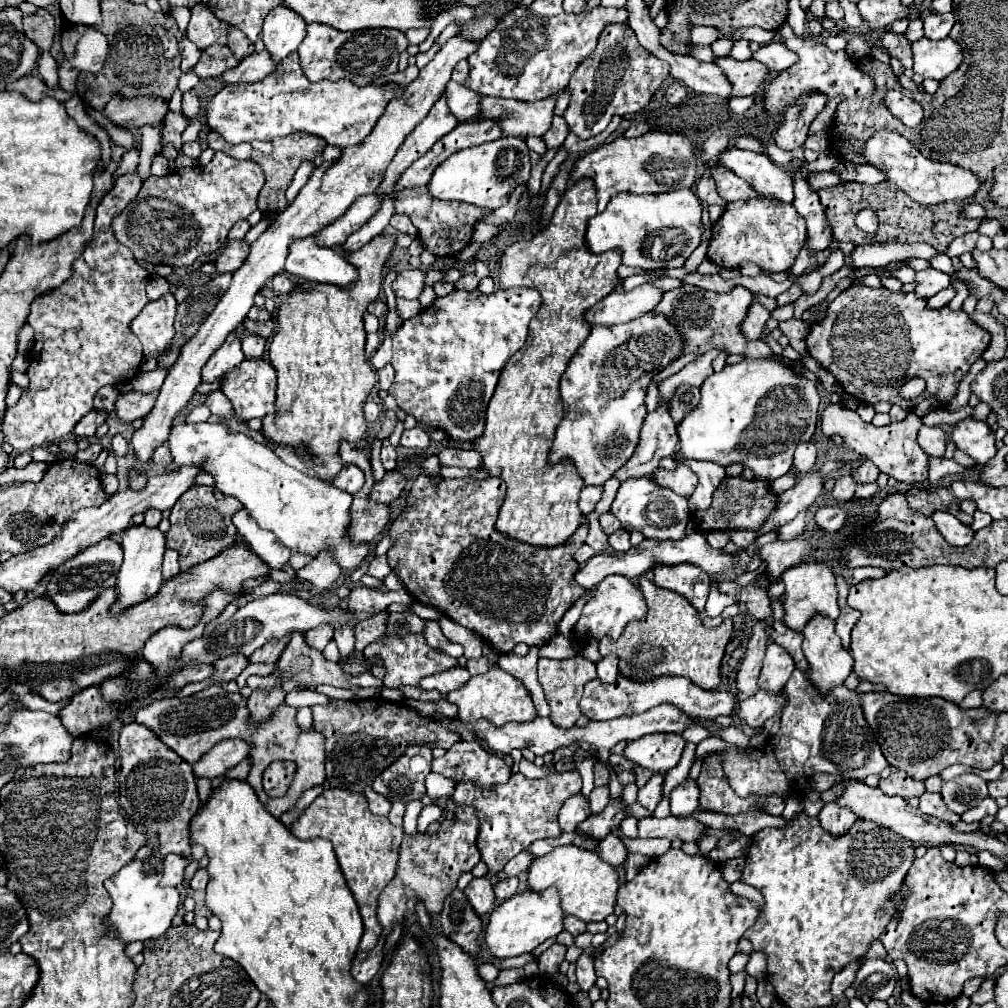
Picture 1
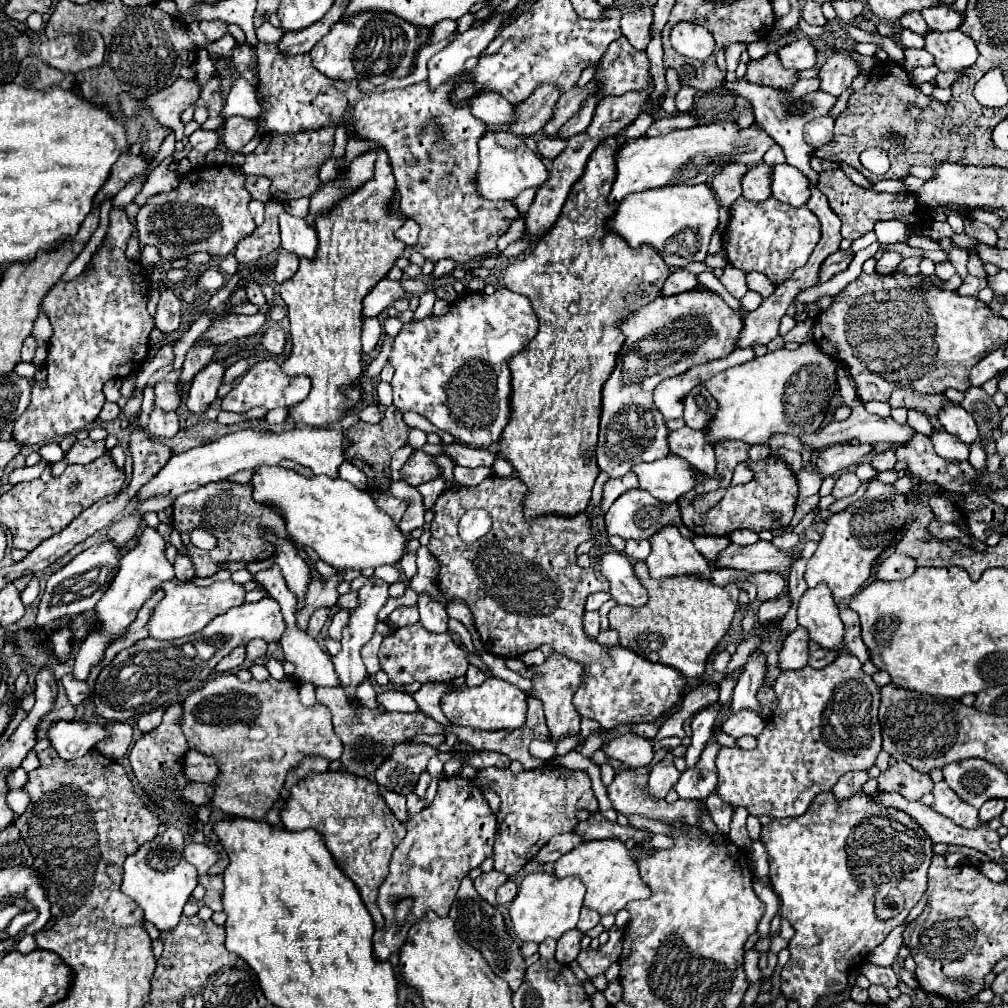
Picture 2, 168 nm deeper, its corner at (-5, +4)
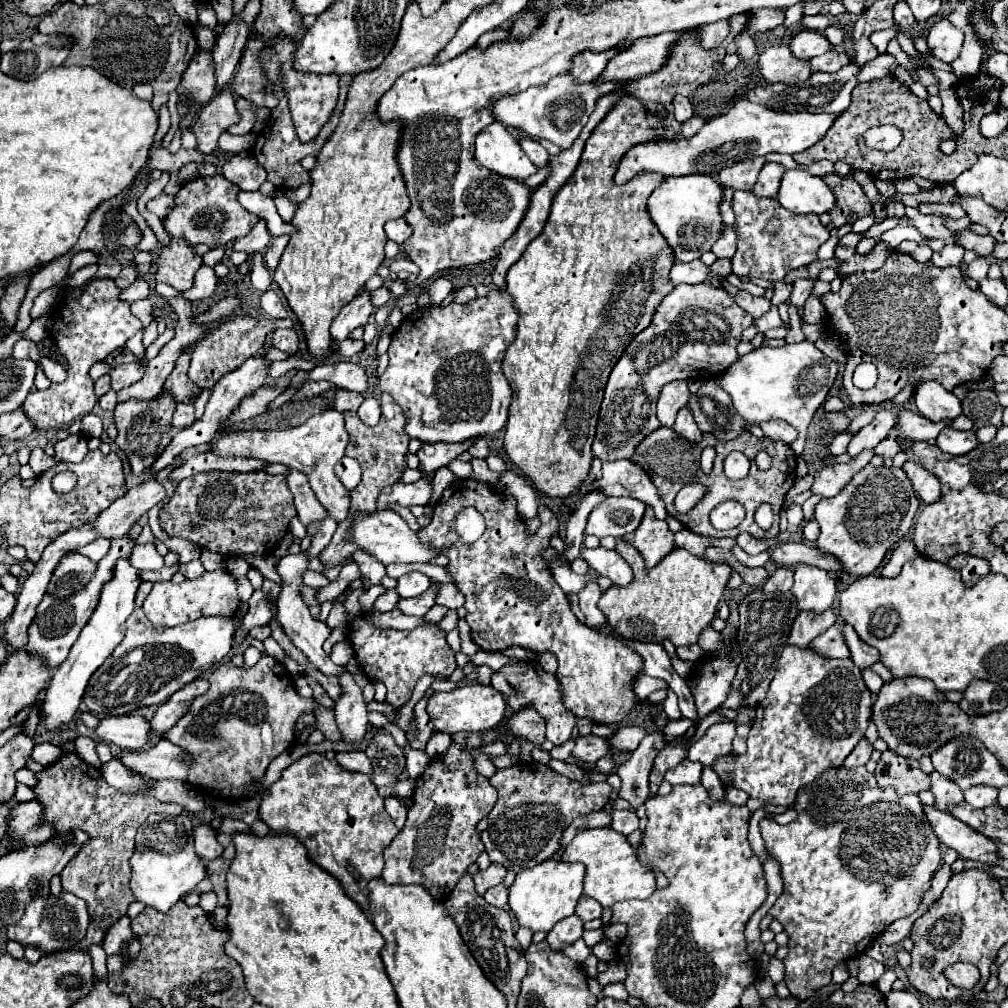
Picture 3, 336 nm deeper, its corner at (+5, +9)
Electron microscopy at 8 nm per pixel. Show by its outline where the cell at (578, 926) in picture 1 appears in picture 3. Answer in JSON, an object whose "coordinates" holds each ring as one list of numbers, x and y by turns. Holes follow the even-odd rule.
{"coordinates":[[585,895,579,897,577,907,575,907,575,915,577,915,581,921,597,919,597,917,601,917,601,911,603,911,603,907,601,907,595,899,589,899,589,897,585,897]]}

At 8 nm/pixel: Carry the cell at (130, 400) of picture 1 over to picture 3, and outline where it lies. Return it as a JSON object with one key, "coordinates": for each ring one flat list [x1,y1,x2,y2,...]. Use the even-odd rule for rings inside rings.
{"coordinates":[[185,351,185,355,181,355,181,359,177,359,173,373,167,377,167,381,163,385,163,391,171,393,175,401,185,401,185,399,189,399,189,395,201,393,201,389,187,377,189,361,191,361,191,351]]}

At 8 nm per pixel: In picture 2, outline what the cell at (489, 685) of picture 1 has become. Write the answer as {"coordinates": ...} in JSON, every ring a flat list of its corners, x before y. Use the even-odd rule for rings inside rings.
{"coordinates":[[489,676,481,686,467,688,461,692,449,692,441,698,441,710,447,720,455,726,467,726,475,730,515,730,525,724,527,696,517,686]]}

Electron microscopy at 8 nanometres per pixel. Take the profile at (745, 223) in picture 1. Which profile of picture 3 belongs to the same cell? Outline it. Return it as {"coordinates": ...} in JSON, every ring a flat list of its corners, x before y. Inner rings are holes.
{"coordinates":[[751,191,733,193,737,253,731,259,735,275,781,281,789,271,815,261,817,249,829,239,829,231,815,213,789,213,775,199,759,199]]}

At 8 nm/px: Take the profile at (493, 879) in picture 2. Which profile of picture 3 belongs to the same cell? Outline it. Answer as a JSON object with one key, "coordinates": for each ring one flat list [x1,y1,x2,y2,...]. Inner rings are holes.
{"coordinates":[[491,863,487,869,479,869,475,875,473,875,473,881,475,881,475,889,479,895,485,895,485,891,489,887,495,887,497,883,503,881,505,877,505,867,497,865,497,863]]}

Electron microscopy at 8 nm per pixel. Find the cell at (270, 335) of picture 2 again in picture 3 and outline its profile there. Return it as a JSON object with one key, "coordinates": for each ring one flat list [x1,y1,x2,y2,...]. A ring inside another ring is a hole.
{"coordinates":[[275,329,271,335,271,345,289,355,297,353,297,343,299,343,299,339,293,329]]}

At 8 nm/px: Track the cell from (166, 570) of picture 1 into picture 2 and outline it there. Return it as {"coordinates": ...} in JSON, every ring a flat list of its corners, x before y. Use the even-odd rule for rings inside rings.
{"coordinates":[[181,554,177,556,177,560,175,560,175,576,181,582,191,582,195,578,195,568,193,568,193,564,191,564,191,560,187,556,181,556]]}

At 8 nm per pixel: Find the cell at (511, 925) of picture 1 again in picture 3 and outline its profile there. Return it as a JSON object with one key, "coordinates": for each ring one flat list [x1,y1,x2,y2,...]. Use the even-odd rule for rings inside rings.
{"coordinates":[[547,859,531,869,517,873,513,885,509,887,509,907,517,917,521,927,531,931,551,931,553,925,575,913,575,903,583,891,583,863,563,863,557,859]]}

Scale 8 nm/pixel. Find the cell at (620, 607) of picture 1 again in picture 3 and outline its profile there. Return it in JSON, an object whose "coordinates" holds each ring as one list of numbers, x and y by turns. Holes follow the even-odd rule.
{"coordinates":[[597,547,597,549,583,549,581,557,603,577,611,579,613,585,617,587,625,587,631,583,633,573,631,567,625,563,625,559,621,559,621,555,617,555,615,551,609,551,605,547]]}

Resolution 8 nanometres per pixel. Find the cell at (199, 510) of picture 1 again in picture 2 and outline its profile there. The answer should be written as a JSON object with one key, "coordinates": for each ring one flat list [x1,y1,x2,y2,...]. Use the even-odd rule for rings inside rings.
{"coordinates":[[229,480,205,484,203,488,197,488,195,492,187,492,187,496,179,496,179,500,175,500,173,504,171,518,173,518,171,520,173,528,181,534,189,550,189,558,195,564,195,572,199,578,213,576,215,572,219,572,219,564,223,562,237,562,237,560,257,562,257,560,271,558,275,548,271,548,271,544,263,540,263,534,259,532,259,528,267,528,269,532,275,532,275,536,289,538,287,530,283,528,283,516,279,516,279,512,271,512,267,504,255,504,251,484,235,484],[193,528,205,528,207,532,215,534,219,540,217,548,215,550,195,548,189,540]]}

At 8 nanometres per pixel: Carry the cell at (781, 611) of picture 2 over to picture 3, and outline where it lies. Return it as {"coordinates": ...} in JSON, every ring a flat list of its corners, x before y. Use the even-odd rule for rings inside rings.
{"coordinates":[[779,567,775,569,775,573,763,583,763,593,775,593,775,591,781,591,781,593,787,593,793,585,793,571,787,569,787,567]]}

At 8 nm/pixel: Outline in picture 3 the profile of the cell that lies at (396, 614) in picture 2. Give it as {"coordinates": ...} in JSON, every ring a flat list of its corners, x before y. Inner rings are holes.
{"coordinates":[[435,589,425,591,421,597,411,597,411,599,399,599,397,609,405,615,425,615,431,607,435,605]]}

